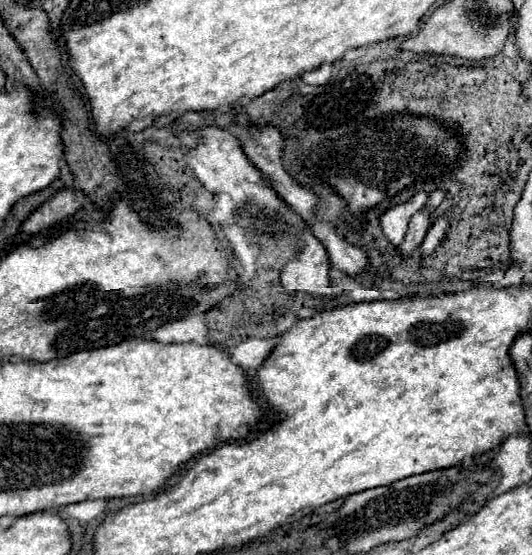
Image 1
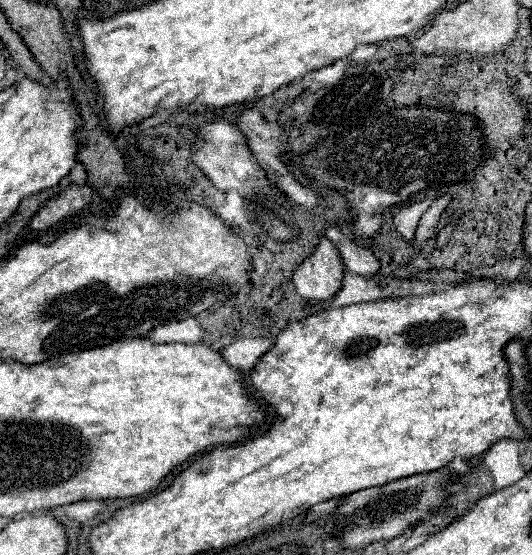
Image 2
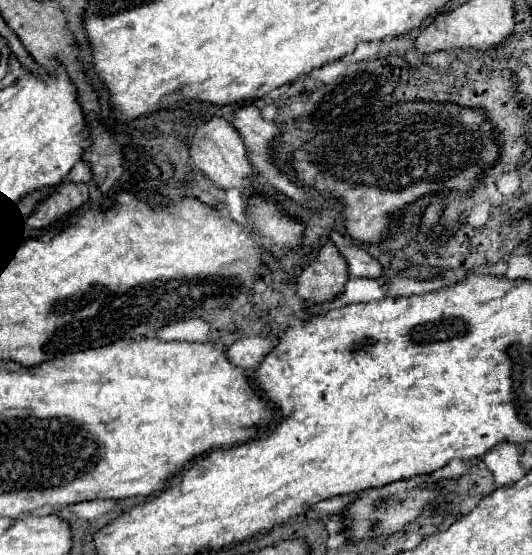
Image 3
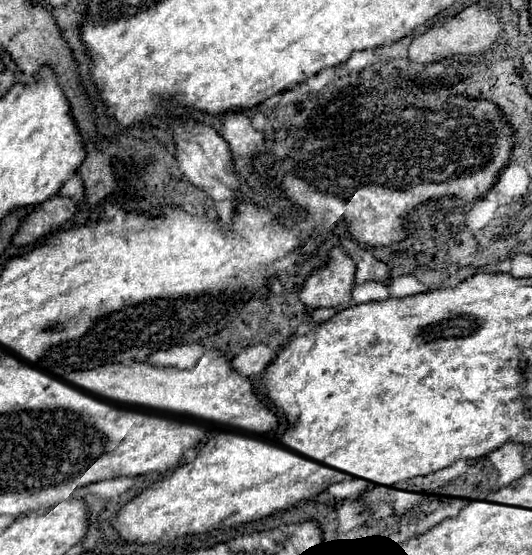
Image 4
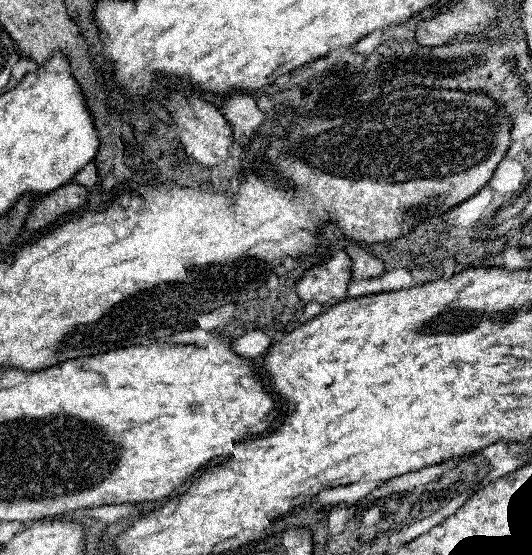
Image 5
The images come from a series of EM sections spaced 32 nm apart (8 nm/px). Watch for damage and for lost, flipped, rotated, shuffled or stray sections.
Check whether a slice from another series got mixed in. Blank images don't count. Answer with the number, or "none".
none

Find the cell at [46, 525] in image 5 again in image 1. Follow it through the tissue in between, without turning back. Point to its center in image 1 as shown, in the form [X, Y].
[37, 545]

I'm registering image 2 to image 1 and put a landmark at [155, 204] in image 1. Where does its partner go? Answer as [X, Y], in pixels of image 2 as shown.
[165, 203]

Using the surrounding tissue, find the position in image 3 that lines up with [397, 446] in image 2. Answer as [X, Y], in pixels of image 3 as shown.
[397, 446]

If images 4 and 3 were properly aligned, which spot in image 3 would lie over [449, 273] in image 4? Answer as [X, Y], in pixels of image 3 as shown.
[444, 273]

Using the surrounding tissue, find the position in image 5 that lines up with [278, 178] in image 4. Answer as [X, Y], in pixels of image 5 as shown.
[284, 160]

